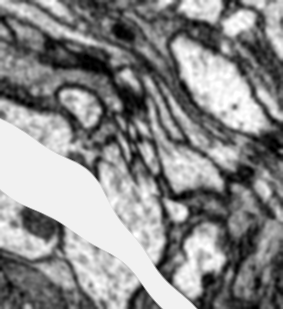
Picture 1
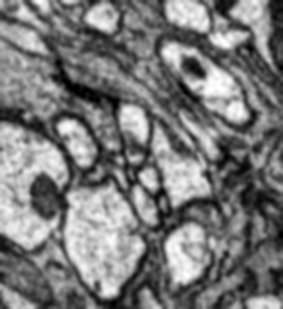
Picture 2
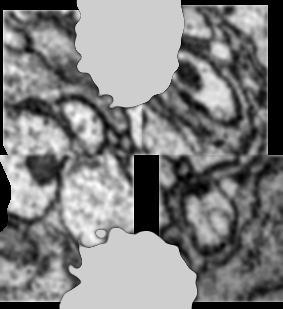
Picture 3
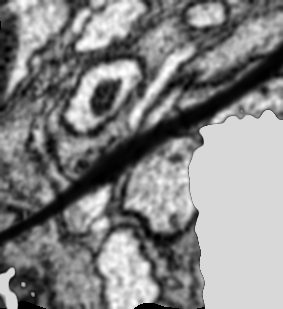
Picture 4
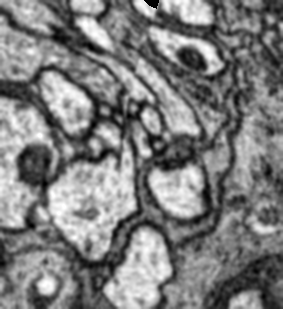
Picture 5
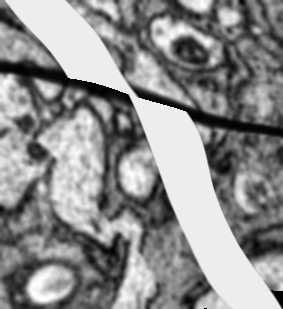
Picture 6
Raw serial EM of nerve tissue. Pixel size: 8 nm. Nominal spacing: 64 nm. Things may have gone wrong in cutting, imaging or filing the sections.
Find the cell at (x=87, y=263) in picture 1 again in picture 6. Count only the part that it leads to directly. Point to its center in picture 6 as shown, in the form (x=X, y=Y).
(x=67, y=159)

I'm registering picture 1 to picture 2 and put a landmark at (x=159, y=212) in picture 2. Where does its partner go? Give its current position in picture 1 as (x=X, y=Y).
(x=157, y=182)

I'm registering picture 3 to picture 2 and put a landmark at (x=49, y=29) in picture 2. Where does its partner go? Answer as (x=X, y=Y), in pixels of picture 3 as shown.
(x=38, y=30)

